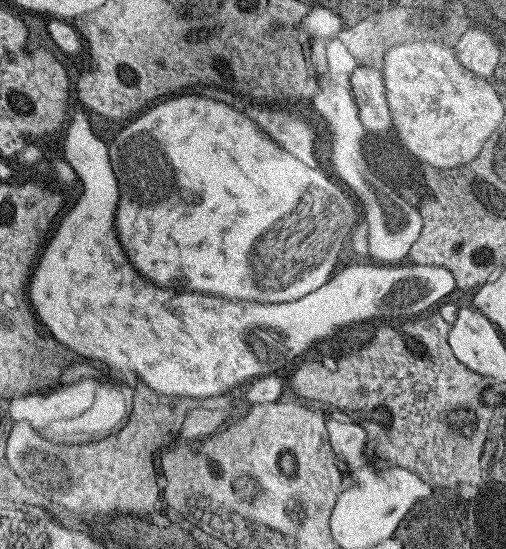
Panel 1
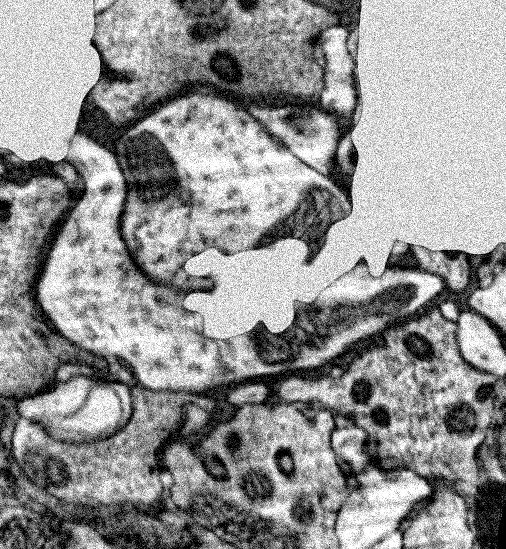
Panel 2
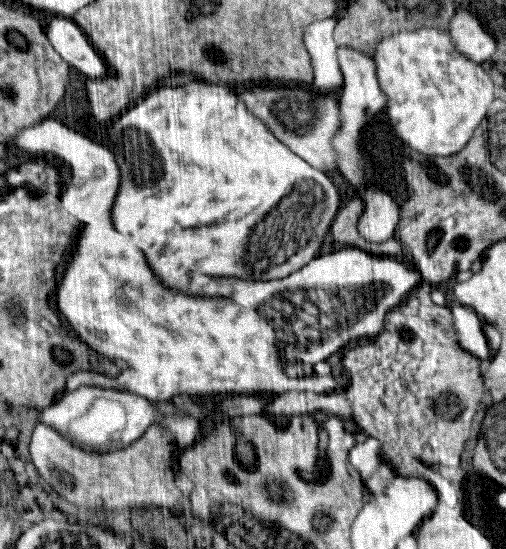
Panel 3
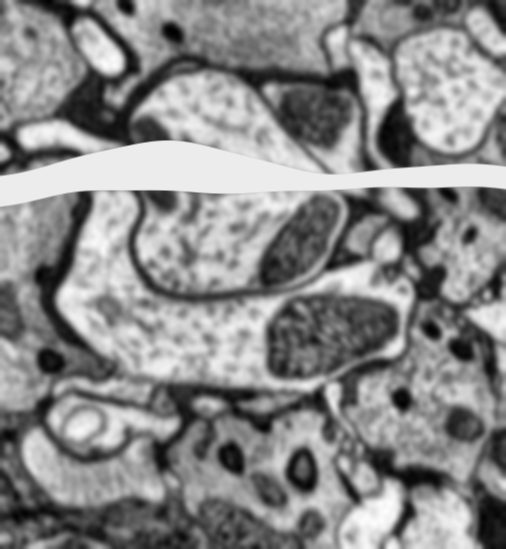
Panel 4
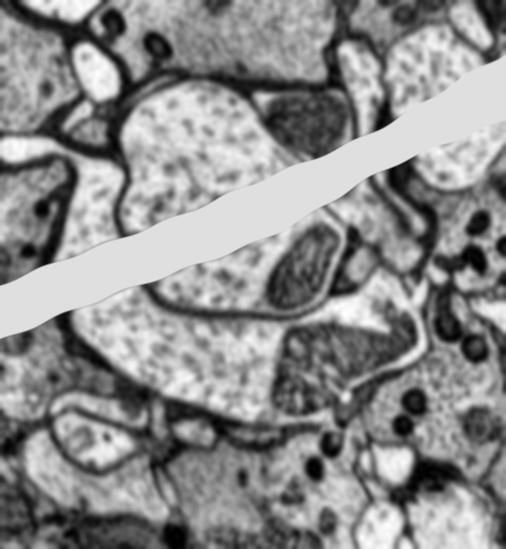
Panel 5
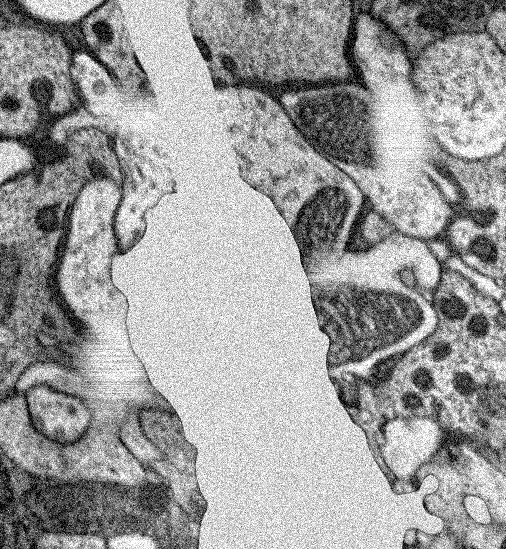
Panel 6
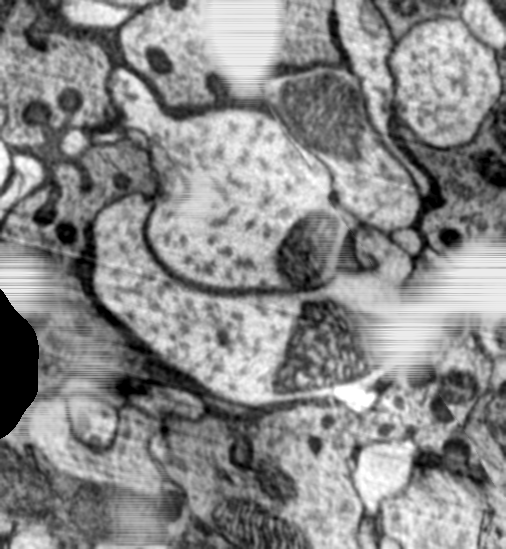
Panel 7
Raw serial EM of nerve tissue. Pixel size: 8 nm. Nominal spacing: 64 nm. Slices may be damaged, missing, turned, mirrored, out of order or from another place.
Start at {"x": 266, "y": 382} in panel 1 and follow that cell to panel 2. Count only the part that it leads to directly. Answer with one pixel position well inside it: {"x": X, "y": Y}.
{"x": 253, "y": 392}

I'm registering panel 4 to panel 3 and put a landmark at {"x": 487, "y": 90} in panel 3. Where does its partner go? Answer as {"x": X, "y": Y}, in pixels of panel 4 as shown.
{"x": 500, "y": 88}

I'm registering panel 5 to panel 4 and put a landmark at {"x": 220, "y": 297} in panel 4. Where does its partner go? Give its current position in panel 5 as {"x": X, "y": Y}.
{"x": 222, "y": 319}

